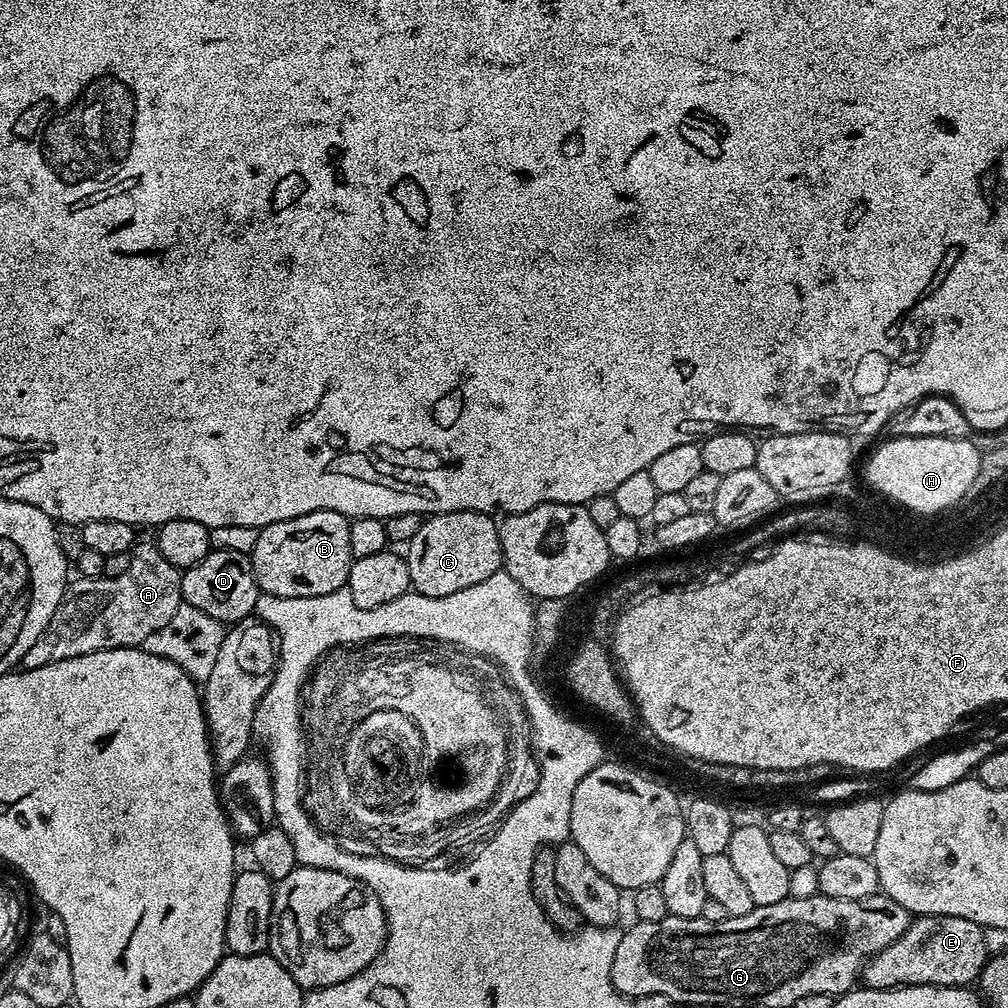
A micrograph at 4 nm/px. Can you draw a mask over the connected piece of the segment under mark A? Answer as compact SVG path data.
M137 543L126 574L107 578L76 578L69 583L62 602L50 618L46 630L26 650L24 668L37 668L82 654L101 652L111 648L134 648L154 631L162 629L181 603L181 569L170 566L157 550L155 543Z

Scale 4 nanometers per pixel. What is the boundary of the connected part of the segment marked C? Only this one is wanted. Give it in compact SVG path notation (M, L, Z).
M437 512L429 515L418 534L414 534L414 538L408 541L406 559L410 570L410 582L415 591L430 598L446 598L446 594L458 594L478 582L486 582L490 574L503 569L500 529L497 521L486 512Z

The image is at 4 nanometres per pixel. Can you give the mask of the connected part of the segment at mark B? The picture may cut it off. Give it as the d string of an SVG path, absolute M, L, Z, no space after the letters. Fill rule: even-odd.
M322 510L302 514L298 518L274 522L260 529L258 542L254 542L250 559L256 584L263 595L278 598L314 598L322 594L334 594L347 585L353 561L350 550L349 517L338 514L334 510Z

